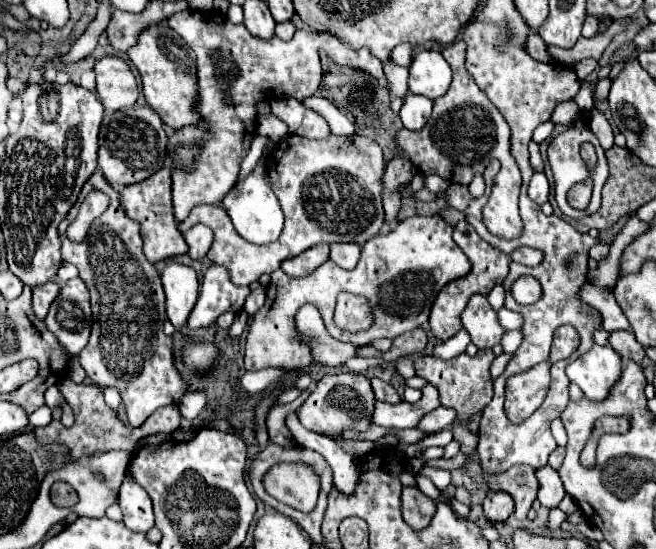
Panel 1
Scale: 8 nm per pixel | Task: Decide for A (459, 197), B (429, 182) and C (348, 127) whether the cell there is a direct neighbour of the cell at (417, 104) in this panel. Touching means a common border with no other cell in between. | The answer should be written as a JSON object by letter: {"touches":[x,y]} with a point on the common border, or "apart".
{"A":"apart","B":"apart","C":"apart"}

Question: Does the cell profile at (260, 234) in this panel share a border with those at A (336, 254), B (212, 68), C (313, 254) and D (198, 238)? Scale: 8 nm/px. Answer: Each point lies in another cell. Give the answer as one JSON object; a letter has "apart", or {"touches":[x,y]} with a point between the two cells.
{"A":"apart","B":{"touches":[228,192]},"C":"apart","D":"apart"}

